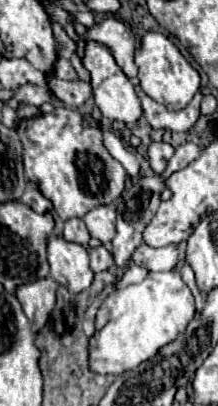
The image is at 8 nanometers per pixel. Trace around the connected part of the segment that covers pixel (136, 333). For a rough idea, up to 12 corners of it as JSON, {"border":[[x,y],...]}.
{"border":[[179,270],[113,292],[89,366],[123,374],[193,320]]}

